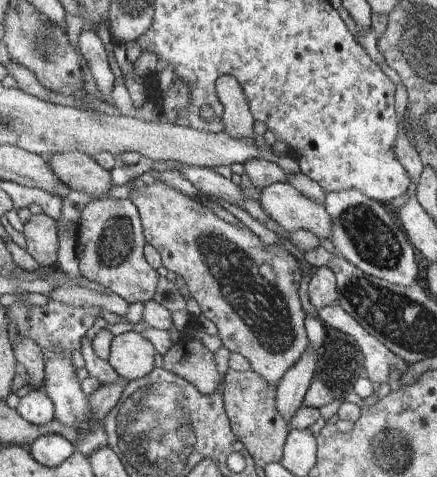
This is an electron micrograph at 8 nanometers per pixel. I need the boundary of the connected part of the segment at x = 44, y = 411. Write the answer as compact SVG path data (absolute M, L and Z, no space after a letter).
M43 389L28 392L19 400L16 410L30 424L45 425L55 420L53 402Z

